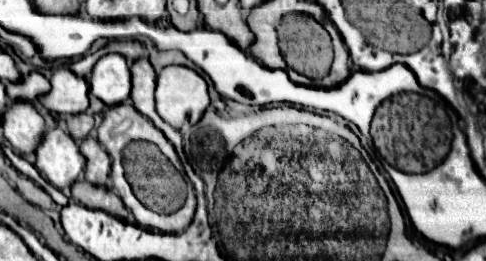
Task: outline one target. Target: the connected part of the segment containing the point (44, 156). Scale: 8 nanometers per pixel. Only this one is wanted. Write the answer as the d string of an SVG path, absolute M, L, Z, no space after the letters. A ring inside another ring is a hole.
M59 127L43 133L35 155L35 167L57 189L65 189L77 181L85 167L85 157L81 155L73 137Z

